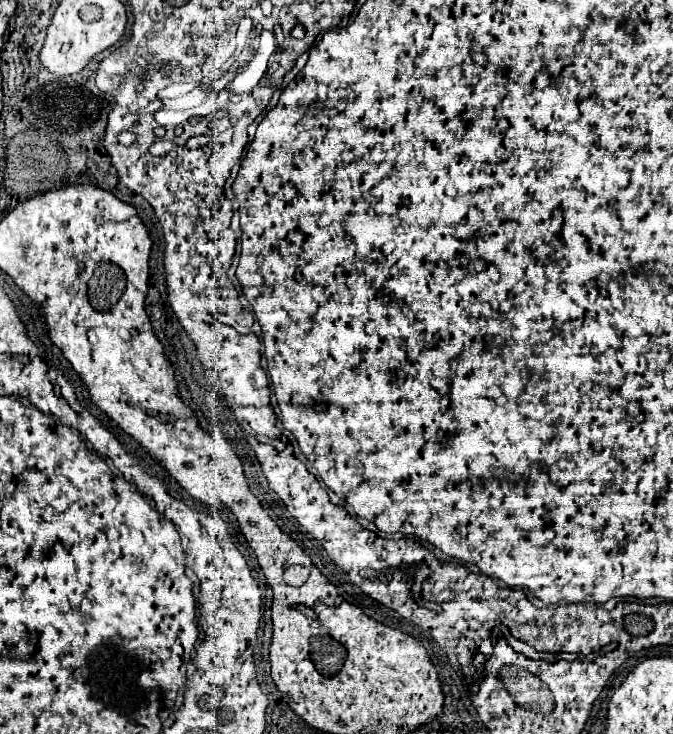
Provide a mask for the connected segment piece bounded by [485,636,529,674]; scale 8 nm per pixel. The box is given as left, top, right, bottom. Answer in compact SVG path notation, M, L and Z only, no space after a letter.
M497 636L495 644L493 644L493 654L489 656L485 670L487 670L489 674L493 674L493 672L497 674L499 668L501 668L505 662L511 662L511 664L515 664L515 666L523 666L523 662L529 662L529 660L527 660L521 652L513 650L503 636Z

